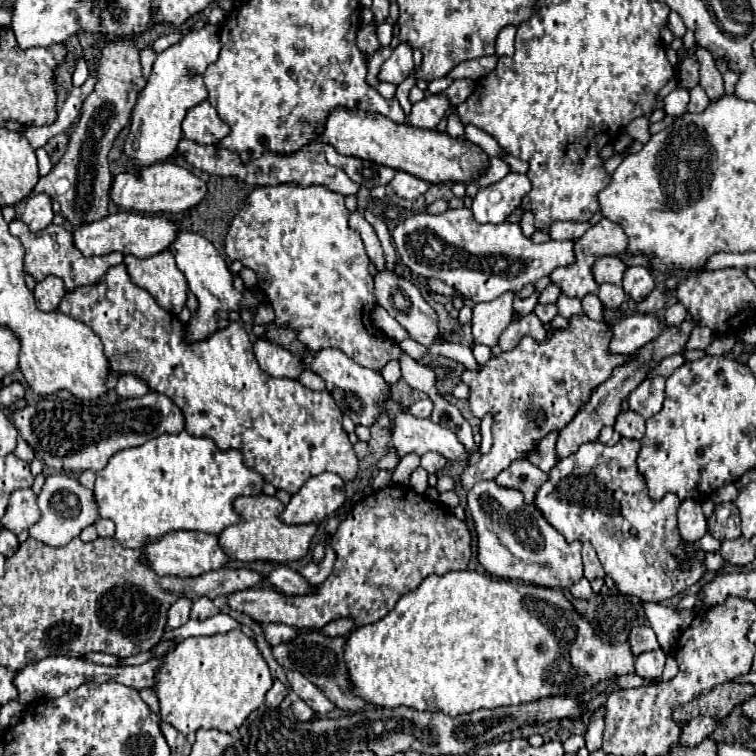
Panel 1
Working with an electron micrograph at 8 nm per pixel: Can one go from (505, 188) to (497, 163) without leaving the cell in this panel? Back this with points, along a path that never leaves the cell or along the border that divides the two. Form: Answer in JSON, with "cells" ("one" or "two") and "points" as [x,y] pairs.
{"cells":"two","points":[[480,188],[487,187],[492,183],[497,183],[498,181],[500,181],[500,179],[503,179],[509,172],[511,172]]}

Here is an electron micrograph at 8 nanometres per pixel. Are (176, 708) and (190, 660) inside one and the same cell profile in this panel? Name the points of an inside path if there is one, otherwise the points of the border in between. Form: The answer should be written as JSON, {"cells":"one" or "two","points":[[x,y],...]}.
{"cells":"one","points":[[180,706],[190,675]]}

